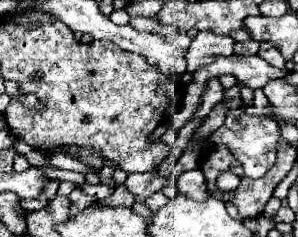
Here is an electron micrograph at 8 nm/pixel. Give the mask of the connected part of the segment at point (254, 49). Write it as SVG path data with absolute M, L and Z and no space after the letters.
M254 39L236 43L236 45L234 45L234 53L236 53L236 55L256 55L256 53L258 53L258 43L256 43Z

